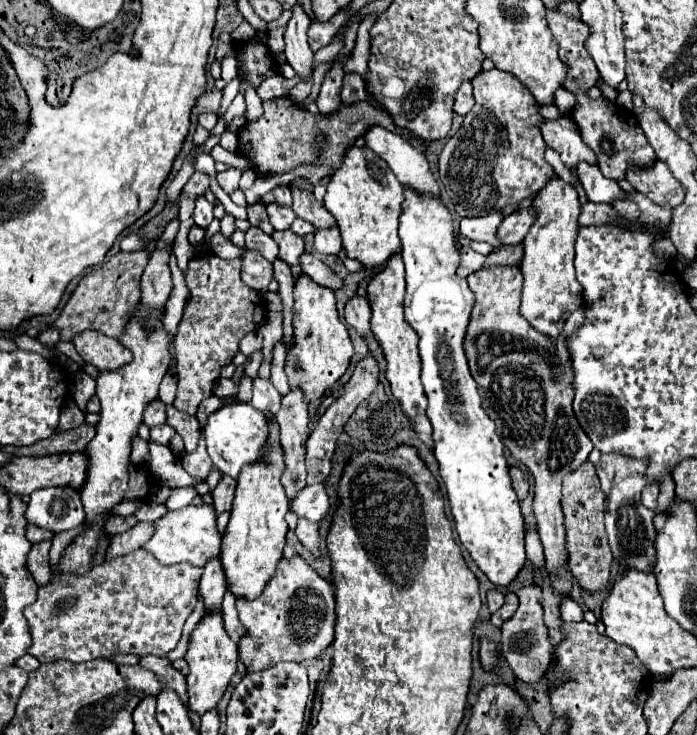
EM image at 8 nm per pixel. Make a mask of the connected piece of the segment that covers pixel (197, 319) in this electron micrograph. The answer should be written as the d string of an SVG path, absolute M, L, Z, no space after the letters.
M212 253L194 257L184 273L190 299L184 307L184 317L174 335L174 359L178 371L178 393L174 407L182 413L196 415L198 405L212 395L224 365L232 363L238 353L238 341L260 327L266 317L266 303L260 293L244 285L240 279L240 259L220 259Z

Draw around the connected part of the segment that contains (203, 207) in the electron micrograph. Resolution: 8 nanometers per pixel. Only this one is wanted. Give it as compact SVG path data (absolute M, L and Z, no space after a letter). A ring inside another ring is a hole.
M204 197L196 199L196 209L194 209L194 225L202 227L202 229L208 229L208 225L212 223L212 219L214 219L214 215L212 215L212 205L210 205Z

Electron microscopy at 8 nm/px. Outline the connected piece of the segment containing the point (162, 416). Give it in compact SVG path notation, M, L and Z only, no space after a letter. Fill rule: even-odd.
M158 399L158 401L152 401L148 409L144 409L144 425L158 427L162 423L166 423L166 405Z

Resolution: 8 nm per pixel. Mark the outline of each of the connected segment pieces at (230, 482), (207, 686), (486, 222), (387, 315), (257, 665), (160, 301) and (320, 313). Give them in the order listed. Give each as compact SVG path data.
M222 475L222 479L218 481L216 489L212 491L214 497L214 507L218 513L222 511L230 511L232 509L232 499L234 499L234 487L236 487L236 479Z
M210 613L204 617L204 621L200 621L196 625L196 629L192 631L186 661L190 665L190 675L186 677L186 681L188 681L188 709L202 717L206 711L212 711L218 705L232 675L236 673L238 649L236 649L236 643L224 631L220 613Z
M500 211L482 215L482 217L474 217L474 219L462 219L460 235L464 235L466 239L472 239L472 241L484 241L484 243L490 243L492 247L498 247L500 241L496 237L496 231L498 231L498 225L502 223L502 219L504 217Z
M394 255L386 269L380 271L368 285L368 301L372 307L372 319L370 329L382 349L382 355L386 359L386 379L390 383L392 395L398 399L402 413L410 419L412 429L418 433L422 443L432 449L432 429L430 421L426 417L426 395L420 381L420 355L418 355L418 337L414 329L404 319L404 263L400 255Z
M300 555L292 561L282 559L276 567L276 575L268 581L262 595L254 601L238 599L236 601L240 621L248 629L248 635L240 641L240 659L246 665L250 673L262 671L272 663L278 661L308 661L320 655L322 649L326 649L334 641L334 585L326 579L322 579Z
M172 247L152 251L142 275L142 299L140 299L142 305L148 305L160 311L164 309L172 289L172 277L168 267L170 255L172 255Z
M304 275L296 281L294 287L292 325L292 349L286 355L284 371L288 375L290 389L304 389L304 401L312 403L320 399L346 373L354 355L354 347L344 323L338 319L334 293L326 287L316 285L310 277Z

